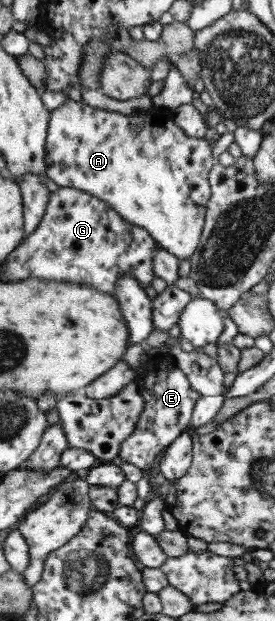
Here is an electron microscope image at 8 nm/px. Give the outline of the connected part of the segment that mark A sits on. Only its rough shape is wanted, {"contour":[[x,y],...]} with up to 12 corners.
{"contour":[[67,99],[48,176],[191,258],[212,144]]}

